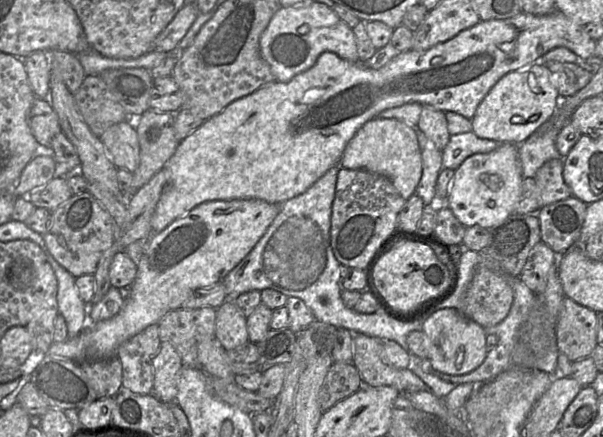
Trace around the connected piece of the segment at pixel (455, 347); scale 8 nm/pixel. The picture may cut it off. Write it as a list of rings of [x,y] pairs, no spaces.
[[[454,308],[434,311],[424,319],[421,331],[429,366],[438,372],[453,376],[468,374],[481,366],[487,357],[489,349],[484,328]]]

